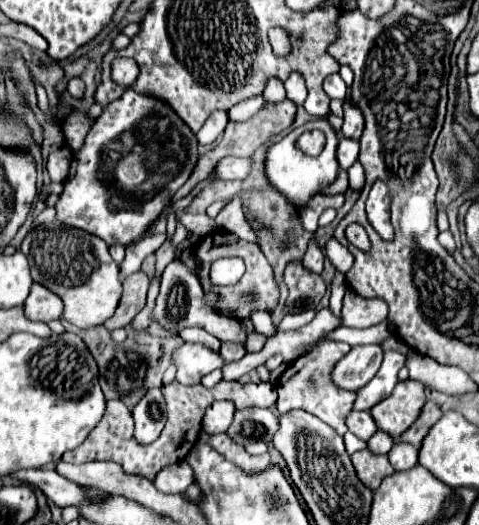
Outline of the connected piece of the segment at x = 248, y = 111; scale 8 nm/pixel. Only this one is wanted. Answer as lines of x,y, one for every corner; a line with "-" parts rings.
262,95
254,96
252,98
246,99
235,106
233,106
228,114
230,121
246,121
252,115
258,112
258,109
263,105
264,98

